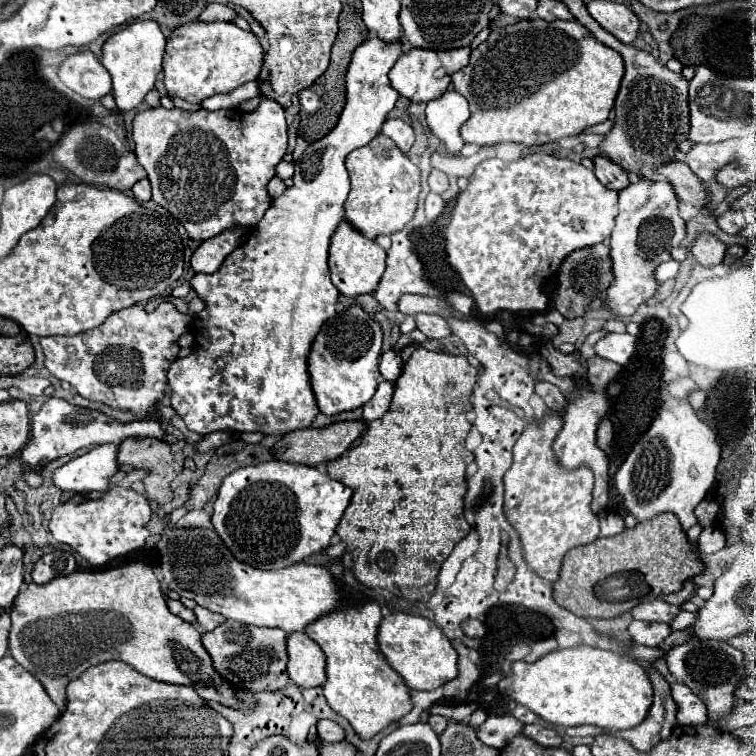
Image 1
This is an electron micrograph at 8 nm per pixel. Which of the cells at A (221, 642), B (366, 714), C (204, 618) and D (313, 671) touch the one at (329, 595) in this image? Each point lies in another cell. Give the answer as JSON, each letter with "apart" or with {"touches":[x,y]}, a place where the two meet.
{"A":{"touches":[257,625]},"B":{"touches":[323,614]},"C":{"touches":[212,611]},"D":{"touches":[296,631]}}

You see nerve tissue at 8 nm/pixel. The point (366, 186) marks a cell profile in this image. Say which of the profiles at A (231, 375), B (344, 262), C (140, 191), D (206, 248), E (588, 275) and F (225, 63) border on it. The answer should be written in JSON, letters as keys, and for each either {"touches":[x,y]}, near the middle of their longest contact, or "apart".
{"A":{"touches":[348,173]},"B":{"touches":[359,230]},"C":"apart","D":"apart","E":"apart","F":"apart"}

